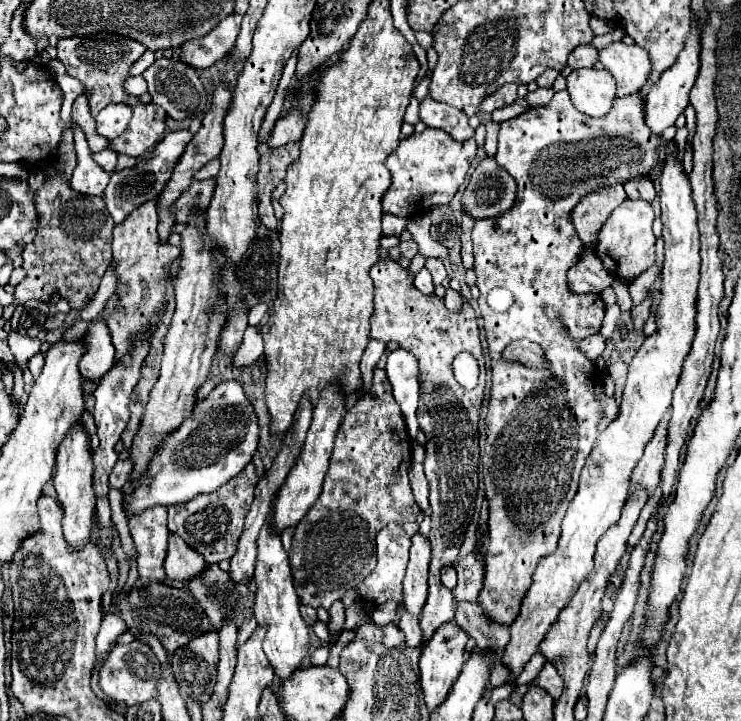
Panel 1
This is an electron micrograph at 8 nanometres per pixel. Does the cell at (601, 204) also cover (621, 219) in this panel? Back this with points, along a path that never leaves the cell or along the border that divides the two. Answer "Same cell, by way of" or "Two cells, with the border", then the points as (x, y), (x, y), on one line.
Two cells, with the border (595, 253), (601, 229), (610, 219), (612, 212), (627, 199)

